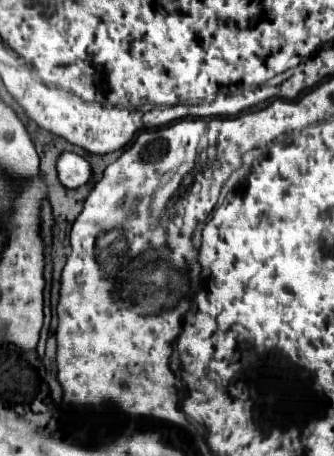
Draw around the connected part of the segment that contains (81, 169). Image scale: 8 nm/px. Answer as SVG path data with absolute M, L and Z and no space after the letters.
M68 151L58 157L56 171L60 185L64 185L66 189L78 189L90 179L90 165L86 163L86 159Z

